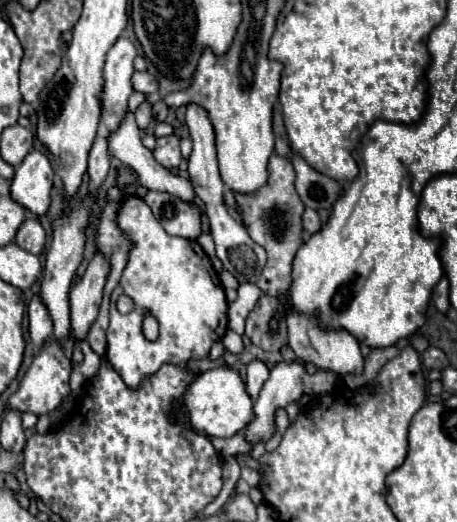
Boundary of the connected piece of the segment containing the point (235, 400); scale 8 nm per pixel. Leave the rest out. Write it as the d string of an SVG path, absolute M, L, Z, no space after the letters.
M219 366L199 374L183 394L183 406L189 412L189 424L195 432L205 436L229 438L241 432L253 420L253 400L245 392L245 384L237 370Z

